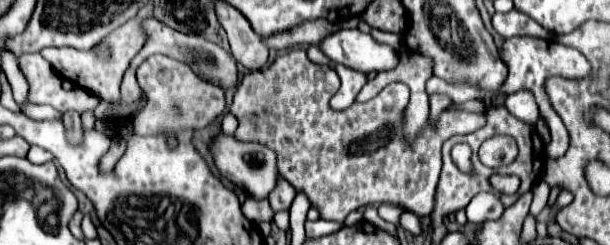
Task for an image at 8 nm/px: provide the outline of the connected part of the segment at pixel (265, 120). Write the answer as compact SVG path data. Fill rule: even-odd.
M289 50L281 56L275 58L275 62L267 68L261 68L261 70L253 70L253 72L247 72L243 76L243 80L239 82L237 90L235 90L235 96L233 96L233 104L229 106L229 112L239 120L239 126L237 126L237 132L235 132L235 138L241 140L241 142L257 142L257 144L263 144L263 146L269 146L269 148L275 148L277 150L277 166L279 166L279 174L297 190L297 192L303 192L309 202L319 210L321 218L325 220L339 220L343 222L345 216L361 206L369 206L369 204L395 204L395 206L403 206L405 210L409 212L415 212L417 216L429 216L433 212L433 204L435 204L435 190L437 190L437 180L439 180L439 172L441 172L442 164L442 145L447 138L455 136L455 134L469 134L469 132L475 132L479 128L483 128L487 124L485 120L485 114L483 112L467 112L467 110L443 110L437 118L437 124L433 126L431 124L431 118L427 120L427 124L423 126L423 130L419 130L419 134L413 138L413 140L407 140L405 138L405 108L409 104L409 88L405 84L389 84L387 88L383 88L373 100L369 102L355 102L353 106L349 106L347 110L341 110L341 112L335 112L331 106L329 106L329 100L333 98L333 94L337 92L339 88L339 78L337 78L337 72L331 70L329 66L323 66L323 64L315 64L307 58L307 52L305 50Z

